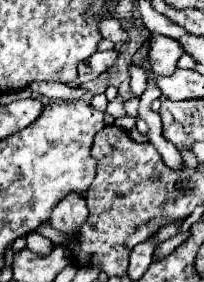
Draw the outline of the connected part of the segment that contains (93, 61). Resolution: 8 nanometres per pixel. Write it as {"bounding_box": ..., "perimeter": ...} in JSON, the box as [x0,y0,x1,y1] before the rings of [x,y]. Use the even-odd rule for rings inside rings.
{"bounding_box":[69,48,119,86],"perimeter":[[[115,48],[113,50],[107,50],[107,52],[95,52],[93,56],[89,56],[87,60],[83,60],[79,64],[79,78],[77,78],[75,84],[69,84],[69,86],[83,86],[85,82],[97,78],[107,68],[115,66],[117,58],[119,58],[119,52]]]}

